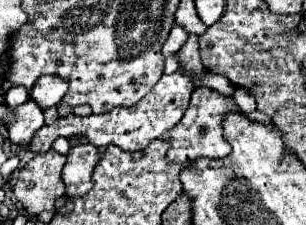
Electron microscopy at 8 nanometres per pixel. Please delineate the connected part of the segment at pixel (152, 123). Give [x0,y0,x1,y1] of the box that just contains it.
[31,72,193,152]

